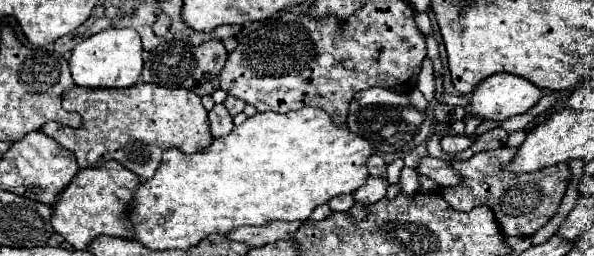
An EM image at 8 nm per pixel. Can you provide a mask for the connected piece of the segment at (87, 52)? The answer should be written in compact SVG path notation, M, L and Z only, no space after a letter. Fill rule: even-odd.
M108 28L102 30L72 50L70 56L70 70L72 78L82 88L128 88L140 82L142 74L142 44L140 36L132 28Z

